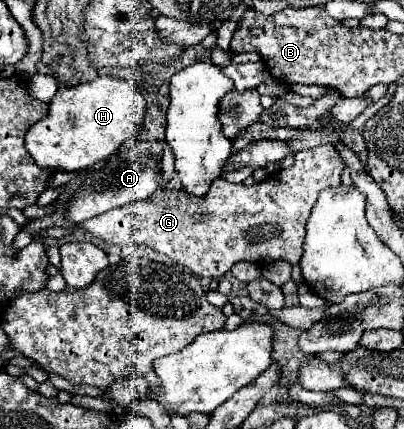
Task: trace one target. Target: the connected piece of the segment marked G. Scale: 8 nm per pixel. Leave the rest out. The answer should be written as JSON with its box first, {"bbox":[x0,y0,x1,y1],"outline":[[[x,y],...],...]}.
{"bbox":[81,144,343,278],"outline":[[[331,144],[317,146],[313,150],[301,150],[295,154],[295,164],[291,168],[283,168],[277,174],[271,174],[269,178],[255,182],[253,186],[243,184],[231,184],[223,178],[217,178],[211,186],[211,192],[205,198],[193,198],[185,194],[181,188],[159,188],[151,200],[125,204],[123,208],[115,208],[111,212],[105,212],[103,216],[95,216],[91,220],[85,220],[81,228],[91,232],[93,236],[101,238],[107,244],[145,244],[155,248],[157,252],[167,254],[177,264],[185,266],[197,276],[203,278],[219,278],[221,274],[229,272],[229,268],[241,260],[245,262],[259,262],[259,264],[271,264],[277,260],[285,260],[291,266],[295,266],[301,258],[301,244],[305,236],[305,224],[311,208],[315,206],[315,200],[323,188],[339,186],[341,184],[341,172],[343,172],[343,160],[335,152]]]}

